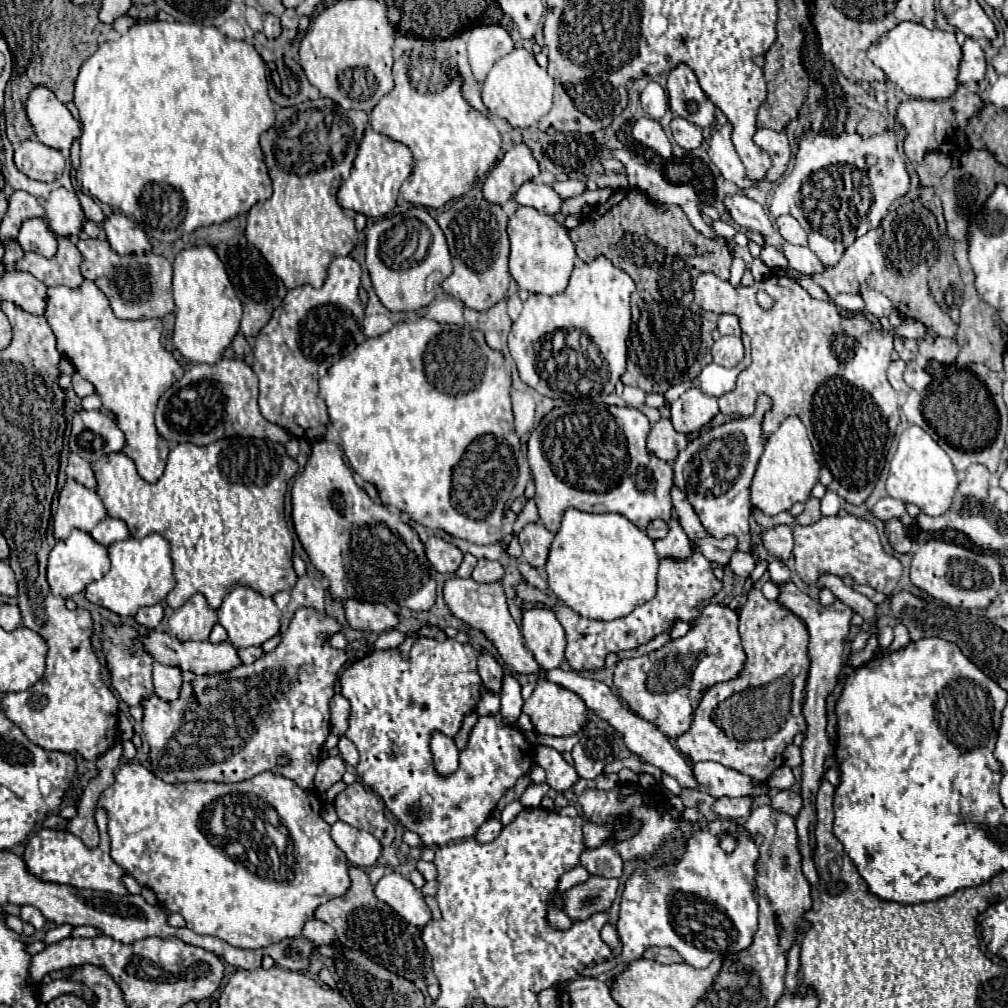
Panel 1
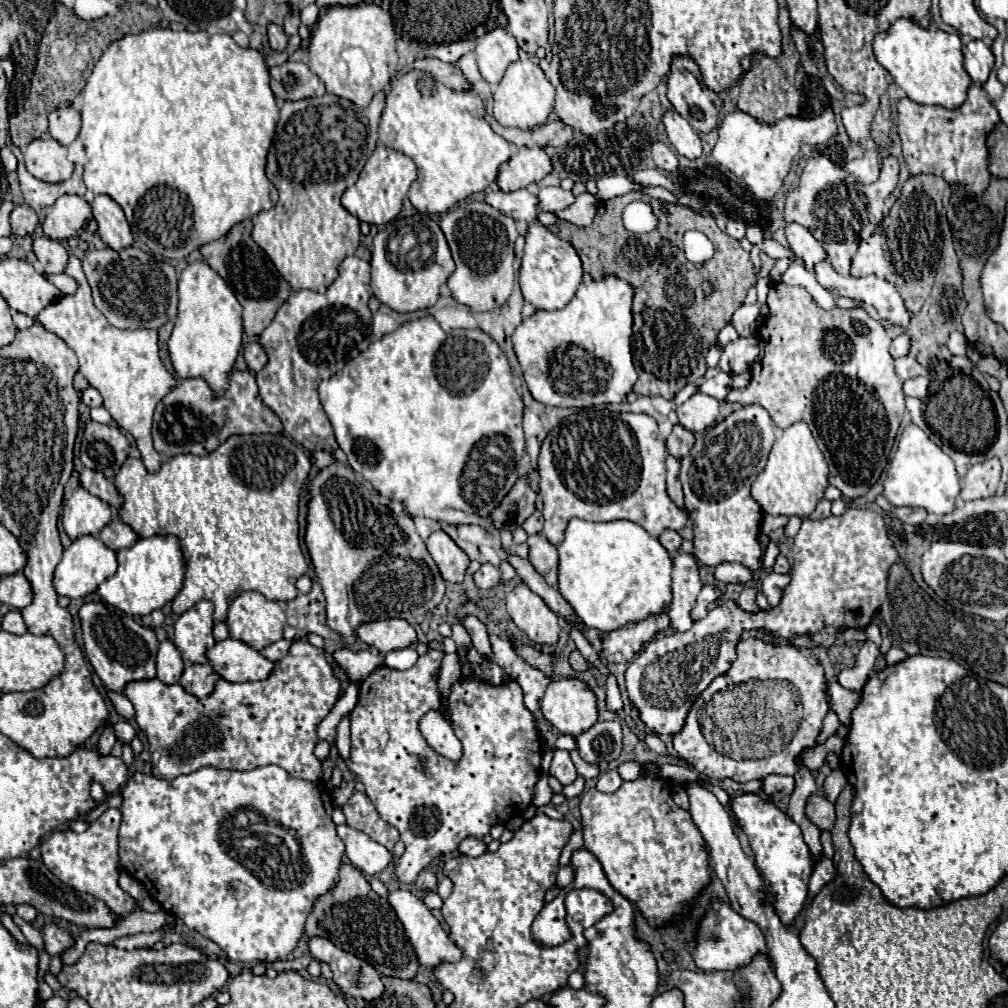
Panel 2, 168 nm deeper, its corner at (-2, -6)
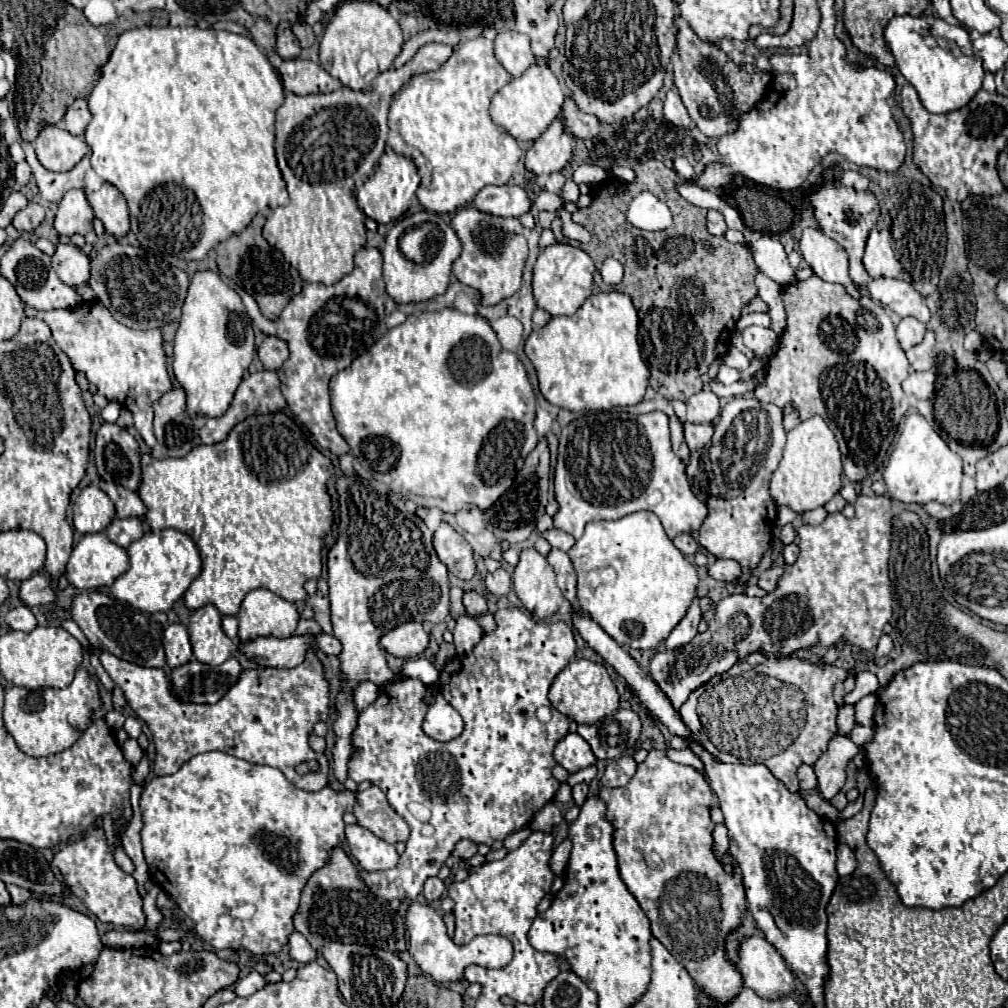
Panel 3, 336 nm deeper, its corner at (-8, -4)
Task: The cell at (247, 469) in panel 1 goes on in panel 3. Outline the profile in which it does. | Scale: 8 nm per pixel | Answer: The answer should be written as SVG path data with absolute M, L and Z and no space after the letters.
M283 410L281 412L269 412L269 414L253 414L253 416L247 416L243 422L235 424L231 428L231 432L227 434L227 438L219 444L209 444L209 446L197 446L193 448L185 458L163 458L163 460L157 460L153 458L151 454L145 454L141 458L141 468L143 468L143 480L141 480L141 486L137 490L137 494L141 496L143 504L147 506L147 516L145 516L145 522L151 526L153 532L161 532L165 528L175 528L175 530L181 530L185 534L189 534L195 544L199 546L201 550L201 560L203 560L203 566L201 566L201 574L191 582L191 586L187 588L185 592L185 606L189 610L197 610L201 606L207 606L207 604L213 604L217 606L217 610L221 614L237 614L239 612L239 606L243 602L243 598L251 592L251 590L257 590L257 588L267 588L271 592L275 592L277 596L289 600L289 602L299 602L299 600L305 600L307 598L307 592L303 588L303 584L309 580L309 578L319 578L321 576L321 570L323 570L323 562L321 562L321 550L323 550L323 540L325 540L325 534L333 528L335 524L335 516L333 516L333 506L331 506L331 496L327 492L327 482L329 478L333 476L333 462L323 456L313 444L311 440L307 438L305 430L289 416L285 414Z

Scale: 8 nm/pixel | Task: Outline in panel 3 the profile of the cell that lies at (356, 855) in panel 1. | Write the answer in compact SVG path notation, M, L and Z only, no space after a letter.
M359 824L347 826L347 844L349 844L349 854L357 864L367 870L367 872L381 872L389 870L397 864L399 854L393 844L377 838L371 830L361 828Z

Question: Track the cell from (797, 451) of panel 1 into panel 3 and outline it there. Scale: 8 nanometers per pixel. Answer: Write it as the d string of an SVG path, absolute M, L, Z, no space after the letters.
M813 416L787 432L783 458L771 478L771 494L777 504L785 504L803 514L827 504L841 490L841 474L843 464L837 438L821 416Z

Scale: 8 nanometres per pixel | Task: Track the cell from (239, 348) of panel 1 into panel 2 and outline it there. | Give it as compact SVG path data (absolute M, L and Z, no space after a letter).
M249 342L243 348L243 358L245 358L249 370L253 370L253 372L259 372L267 362L267 354L263 352L263 348L257 342Z

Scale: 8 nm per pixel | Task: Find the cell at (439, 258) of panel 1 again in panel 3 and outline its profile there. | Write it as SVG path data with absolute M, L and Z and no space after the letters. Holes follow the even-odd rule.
M425 212L425 218L413 218L413 216L407 216L403 220L399 220L391 232L387 234L385 238L385 248L383 248L383 278L385 278L385 286L387 286L387 294L397 302L397 304L407 304L407 302L423 302L423 300L429 300L429 298L435 298L435 296L441 296L445 294L447 286L449 286L449 280L451 280L451 266L453 262L459 258L461 254L461 242L455 234L455 230L445 222L441 220L437 214L429 214ZM415 222L429 222L433 224L433 228L439 228L441 232L437 232L435 236L439 236L439 252L429 260L429 262L423 262L423 264L417 264L413 260L407 260L403 256L403 252L399 250L399 238L401 234L409 228L409 226L415 226Z

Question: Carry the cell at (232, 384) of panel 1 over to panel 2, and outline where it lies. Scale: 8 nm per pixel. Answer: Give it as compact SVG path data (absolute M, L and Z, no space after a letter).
M231 370L229 386L223 396L215 396L203 378L181 380L155 408L153 442L155 450L163 456L187 452L203 456L235 434L283 434L279 418L263 406L255 376L249 370Z

